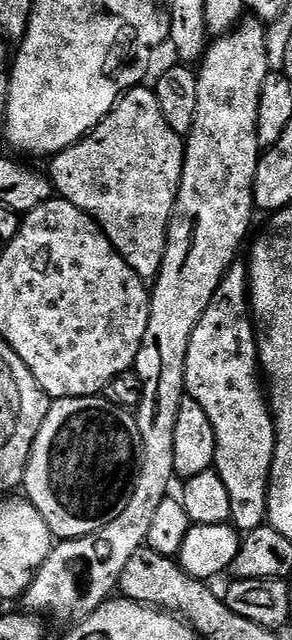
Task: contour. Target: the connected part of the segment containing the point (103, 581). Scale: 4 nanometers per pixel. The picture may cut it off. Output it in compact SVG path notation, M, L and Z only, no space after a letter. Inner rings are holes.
M244 18L227 36L212 39L198 65L197 114L191 131L185 137L183 177L179 183L171 225L167 228L165 258L150 289L149 330L145 330L145 338L141 342L141 350L137 354L133 369L143 383L141 402L137 409L139 472L135 475L131 497L125 510L121 510L121 514L117 514L117 518L113 518L109 526L76 540L64 540L52 547L49 558L45 558L45 562L35 573L33 582L21 597L22 607L32 613L48 612L59 620L78 622L84 616L96 612L118 589L121 570L125 570L129 558L133 558L133 554L137 554L137 550L146 545L149 529L153 527L153 518L157 515L157 506L161 506L161 502L168 499L170 492L167 491L171 488L171 480L176 479L173 466L173 430L177 430L179 404L185 399L183 379L189 338L197 322L205 314L217 286L223 281L223 275L236 263L238 256L235 255L251 228L251 212L256 211L253 182L261 155L257 138L257 110L261 102L261 86L268 71L267 28L264 21L258 18Z

